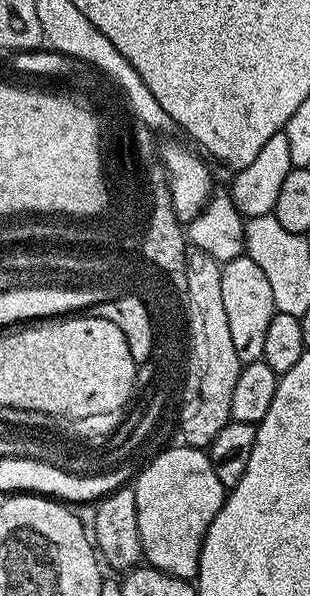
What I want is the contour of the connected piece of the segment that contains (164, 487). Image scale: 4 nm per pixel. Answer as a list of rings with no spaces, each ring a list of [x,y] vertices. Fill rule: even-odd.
[[[177,444],[164,450],[140,475],[134,478],[136,503],[138,504],[138,536],[142,540],[143,561],[155,570],[166,572],[175,578],[195,579],[200,571],[200,553],[206,532],[224,507],[226,488],[210,464],[207,453],[195,446]]]

